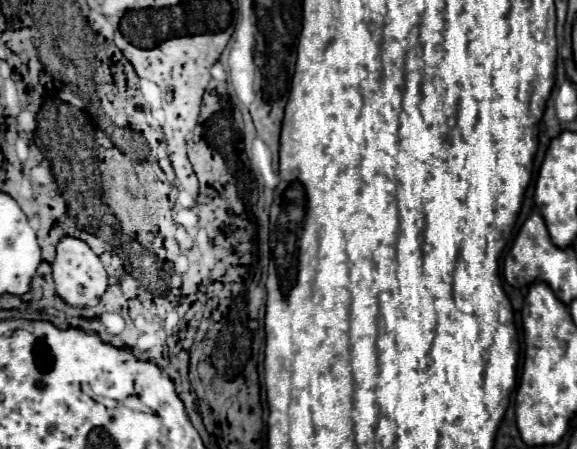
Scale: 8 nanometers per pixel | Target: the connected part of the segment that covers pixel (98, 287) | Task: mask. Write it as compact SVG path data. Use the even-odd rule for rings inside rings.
M64 237L58 243L56 249L56 261L52 263L52 275L54 275L54 283L56 283L56 293L60 295L60 299L68 305L76 305L76 307L88 307L94 301L100 301L102 295L108 289L108 277L106 271L100 263L100 259L94 255L94 251L80 239L72 239L72 237Z

